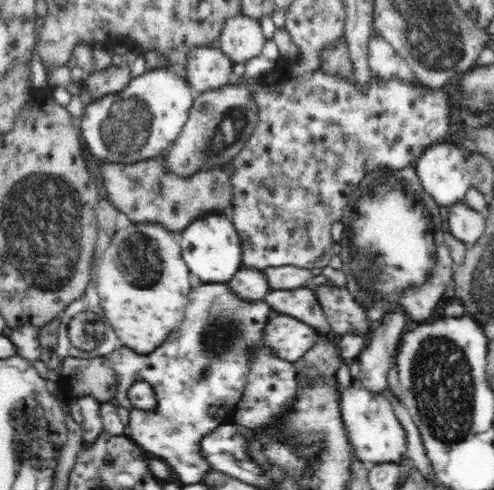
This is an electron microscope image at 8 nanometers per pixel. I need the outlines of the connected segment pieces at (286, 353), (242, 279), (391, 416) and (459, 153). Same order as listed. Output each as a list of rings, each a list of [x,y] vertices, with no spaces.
[[[277,313],[269,318],[264,337],[276,357],[292,362],[302,358],[317,342],[326,339],[327,334],[316,331],[294,316]]]
[[[241,266],[233,279],[227,282],[227,285],[233,288],[240,298],[246,300],[263,300],[272,290],[265,272],[251,267]]]
[[[355,378],[352,385],[341,392],[340,412],[346,430],[346,439],[349,440],[350,446],[354,447],[354,453],[358,455],[359,460],[373,466],[378,463],[389,463],[390,461],[400,464],[406,458],[407,444],[404,427],[396,416],[392,403],[383,394],[368,391],[368,389],[362,387],[358,378]]]
[[[444,142],[430,145],[419,156],[414,170],[416,170],[421,188],[432,198],[435,206],[450,208],[453,204],[464,202],[466,192],[471,188],[466,153],[461,146]]]

